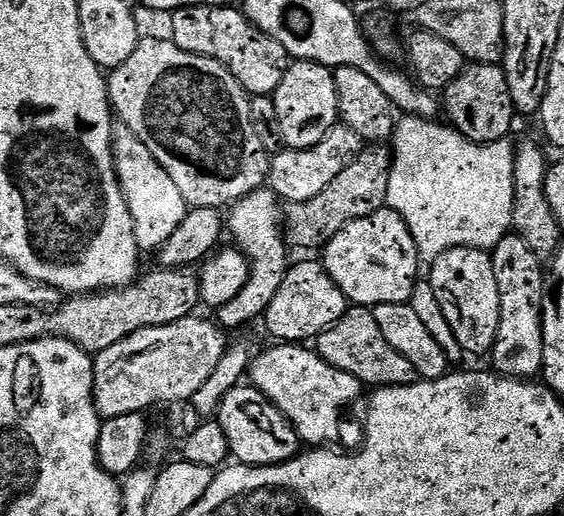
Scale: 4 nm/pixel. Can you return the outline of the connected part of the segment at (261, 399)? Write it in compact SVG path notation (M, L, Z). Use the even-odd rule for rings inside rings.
M242 383L227 391L216 411L215 420L227 434L232 460L242 465L283 465L302 452L301 436L297 434L287 415L283 415L279 407L275 407L258 389L248 384Z

